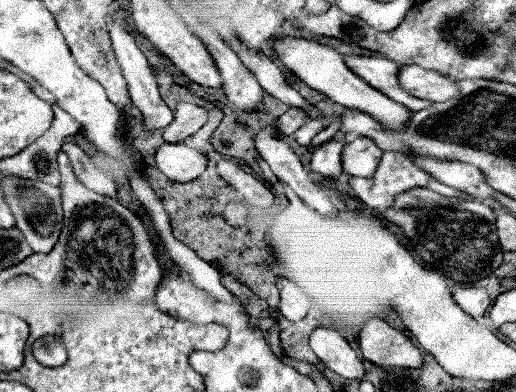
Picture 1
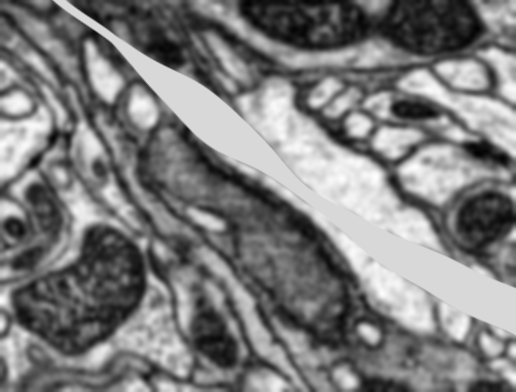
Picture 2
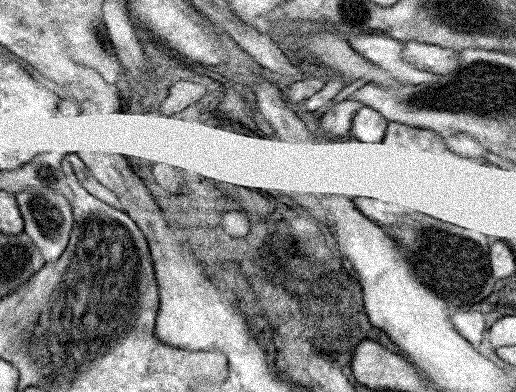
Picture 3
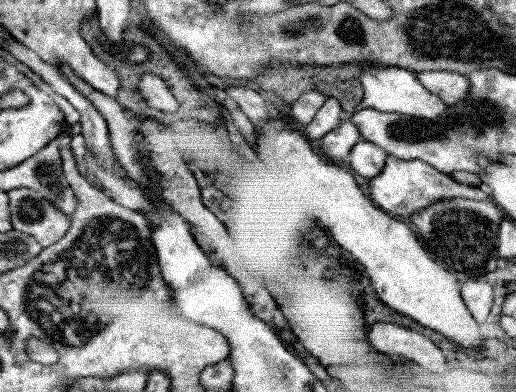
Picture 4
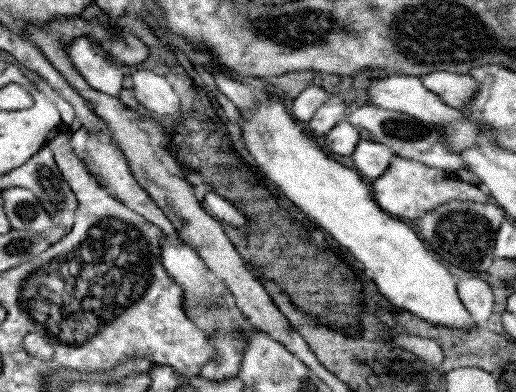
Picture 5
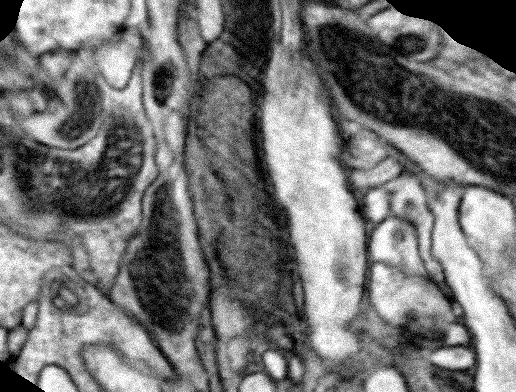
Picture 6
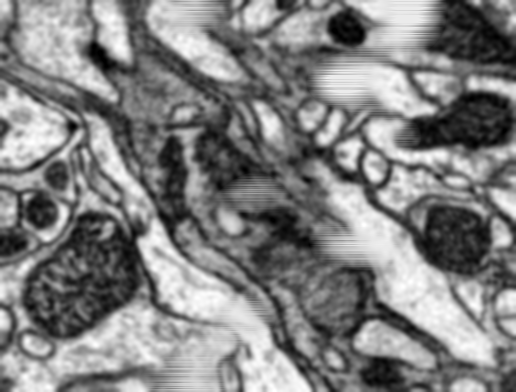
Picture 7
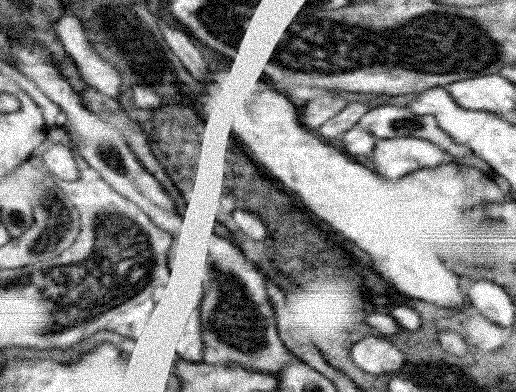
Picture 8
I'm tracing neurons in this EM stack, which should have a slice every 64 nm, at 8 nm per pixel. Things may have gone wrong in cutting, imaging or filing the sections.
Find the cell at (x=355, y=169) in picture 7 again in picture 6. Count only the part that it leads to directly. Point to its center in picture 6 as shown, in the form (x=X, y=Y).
(x=377, y=205)

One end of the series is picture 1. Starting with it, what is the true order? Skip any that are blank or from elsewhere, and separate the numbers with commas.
1, 3, 7, 4, 5, 2, 8, 6

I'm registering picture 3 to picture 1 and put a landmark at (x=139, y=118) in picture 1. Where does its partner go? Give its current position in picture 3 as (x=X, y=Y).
(x=136, y=98)

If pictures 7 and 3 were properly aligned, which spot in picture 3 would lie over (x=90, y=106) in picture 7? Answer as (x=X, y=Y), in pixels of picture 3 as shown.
(x=84, y=85)

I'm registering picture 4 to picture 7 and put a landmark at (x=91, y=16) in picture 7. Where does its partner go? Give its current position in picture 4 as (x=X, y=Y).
(x=97, y=1)

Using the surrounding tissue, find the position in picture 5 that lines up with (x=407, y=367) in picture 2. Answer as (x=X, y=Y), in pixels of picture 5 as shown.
(x=431, y=347)

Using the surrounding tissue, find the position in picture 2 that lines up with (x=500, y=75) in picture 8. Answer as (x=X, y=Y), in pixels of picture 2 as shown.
(x=474, y=54)

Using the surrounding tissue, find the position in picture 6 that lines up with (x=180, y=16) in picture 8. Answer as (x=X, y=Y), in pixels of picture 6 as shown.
(x=305, y=20)

